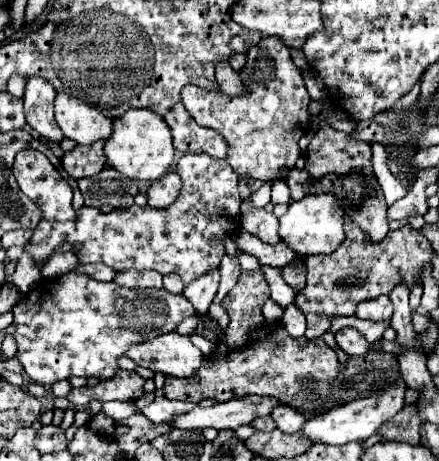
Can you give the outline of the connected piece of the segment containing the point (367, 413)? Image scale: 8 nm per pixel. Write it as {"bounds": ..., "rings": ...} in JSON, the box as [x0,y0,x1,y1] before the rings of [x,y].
{"bounds":[300,376,408,444],"rings":[[[398,376],[398,380],[394,384],[390,384],[388,388],[384,388],[378,396],[372,396],[368,400],[352,400],[348,404],[330,408],[328,412],[316,414],[310,420],[306,420],[304,428],[300,432],[304,432],[310,440],[316,442],[324,442],[324,444],[346,444],[346,442],[362,442],[366,438],[370,438],[378,426],[386,420],[390,420],[392,416],[396,416],[402,408],[404,408],[404,392],[408,390],[408,384],[404,382],[402,376]]]}

